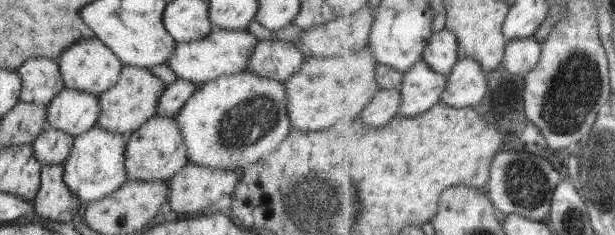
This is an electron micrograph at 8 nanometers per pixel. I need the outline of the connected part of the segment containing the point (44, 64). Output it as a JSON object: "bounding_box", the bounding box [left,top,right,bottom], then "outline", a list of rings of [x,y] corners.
{"bounding_box":[17,57,65,104],"outline":[[[31,57],[19,66],[17,72],[21,77],[21,102],[48,104],[65,86],[56,59]]]}

